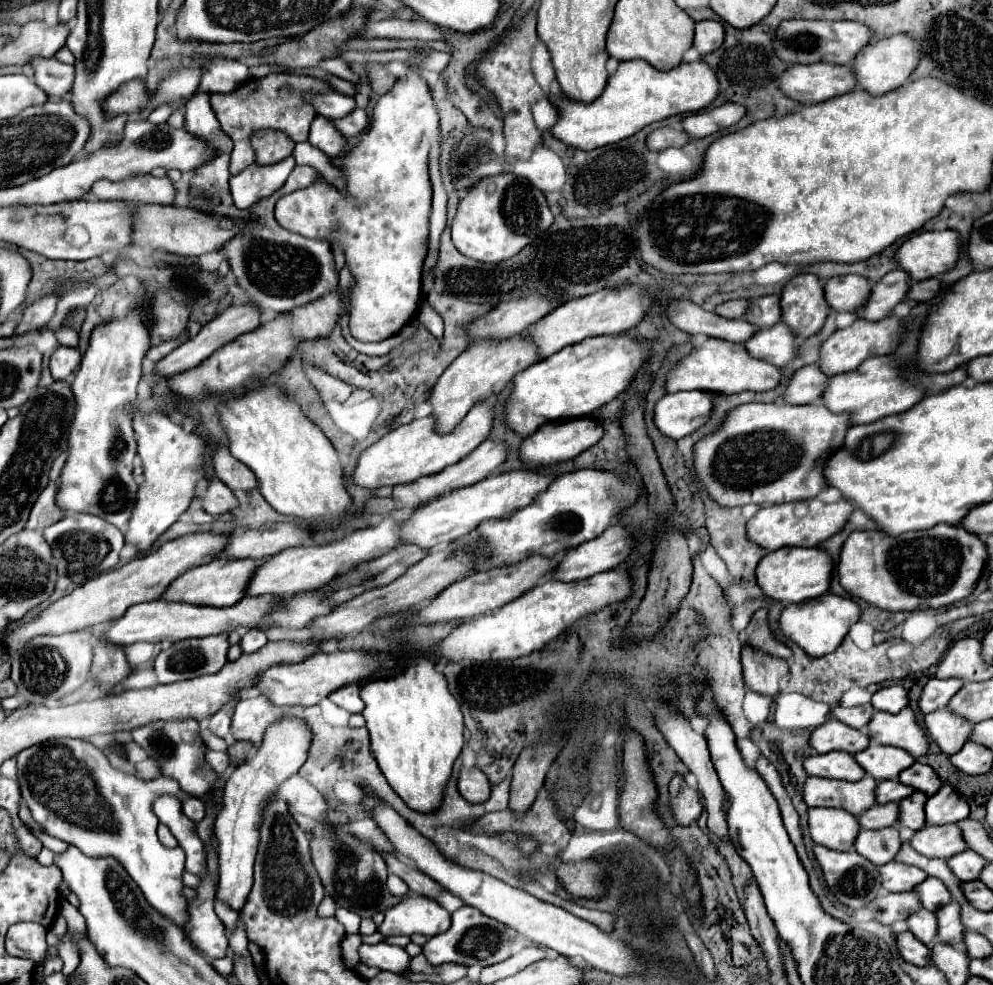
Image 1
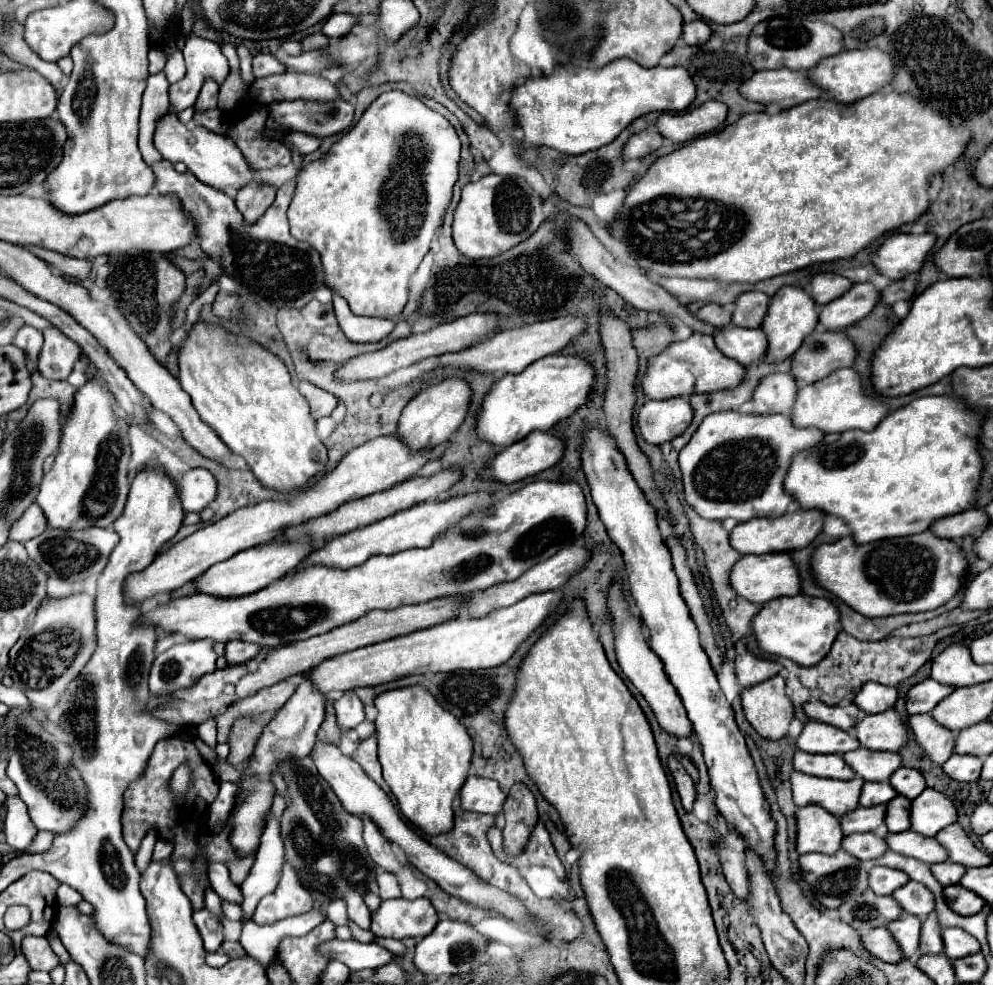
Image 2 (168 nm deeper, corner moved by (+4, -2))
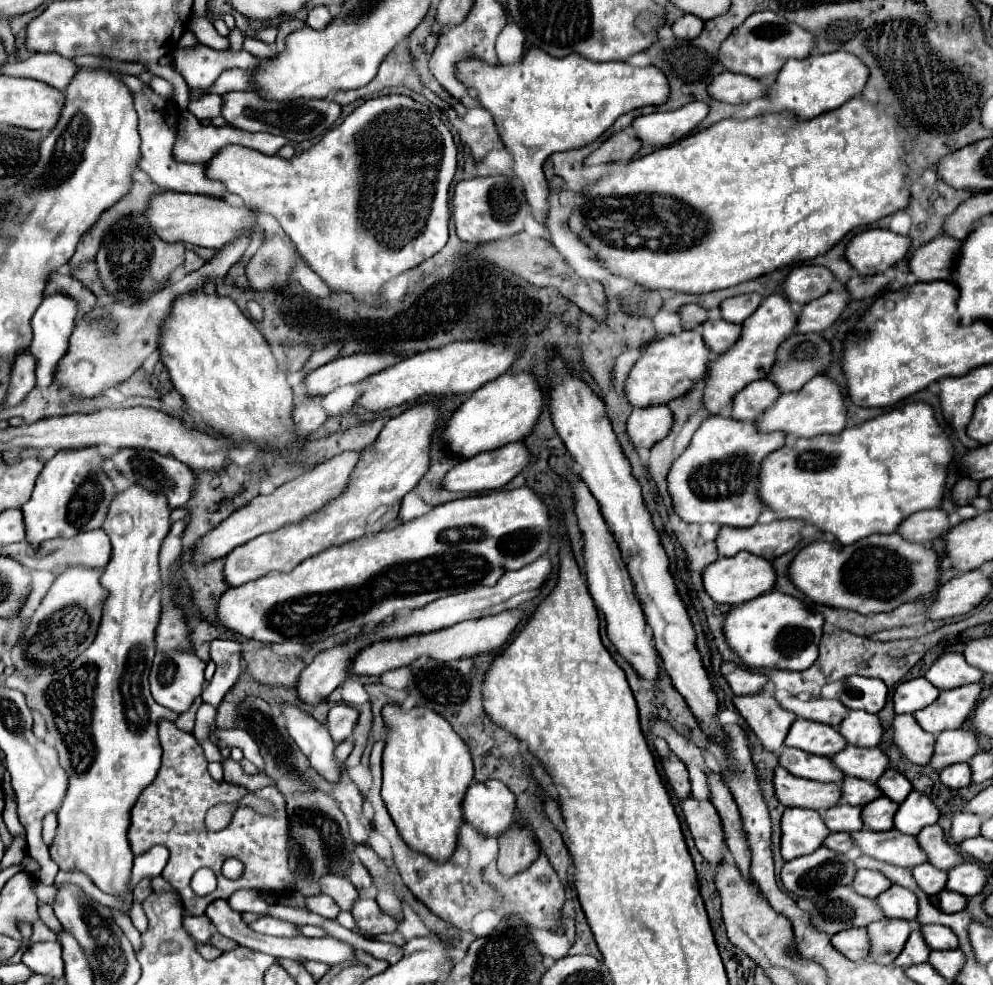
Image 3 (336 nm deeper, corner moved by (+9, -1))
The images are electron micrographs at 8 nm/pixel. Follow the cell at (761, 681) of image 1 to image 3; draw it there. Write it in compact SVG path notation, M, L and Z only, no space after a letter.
M767 690L751 696L735 696L733 704L737 706L749 728L757 734L761 744L771 752L777 752L781 748L791 724L797 718L793 716L793 712L781 708L781 704Z

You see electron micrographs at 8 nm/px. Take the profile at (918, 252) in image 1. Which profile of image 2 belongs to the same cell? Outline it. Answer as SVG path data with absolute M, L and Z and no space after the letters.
M894 233L880 245L878 251L874 251L872 265L892 281L902 279L906 273L920 271L926 253L934 247L934 241L936 237L932 233Z

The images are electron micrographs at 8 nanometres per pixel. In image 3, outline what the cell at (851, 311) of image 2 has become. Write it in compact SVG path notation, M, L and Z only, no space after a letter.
M843 288L839 292L829 292L803 306L803 318L799 316L799 332L823 332L827 330L847 308L851 294Z

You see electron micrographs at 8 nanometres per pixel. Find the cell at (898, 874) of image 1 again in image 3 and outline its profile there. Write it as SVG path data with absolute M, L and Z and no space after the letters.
M857 870L855 880L853 880L853 888L867 898L877 898L889 886L891 886L889 878L881 872L873 872L873 870Z

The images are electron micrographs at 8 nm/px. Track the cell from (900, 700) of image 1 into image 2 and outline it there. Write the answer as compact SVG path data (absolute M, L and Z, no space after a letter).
M870 681L860 687L860 691L854 697L854 703L866 713L882 713L882 711L894 707L896 697L898 697L898 693L894 687L886 687L882 683Z

